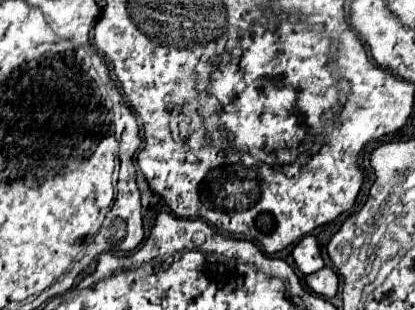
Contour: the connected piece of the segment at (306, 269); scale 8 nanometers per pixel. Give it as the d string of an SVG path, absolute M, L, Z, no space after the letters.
M314 235L302 237L298 241L298 245L294 247L292 257L294 257L296 267L304 275L310 275L310 273L314 273L314 271L318 271L318 269L324 267L324 261L322 261L322 255L320 255L320 249L318 249L318 243L316 243Z

